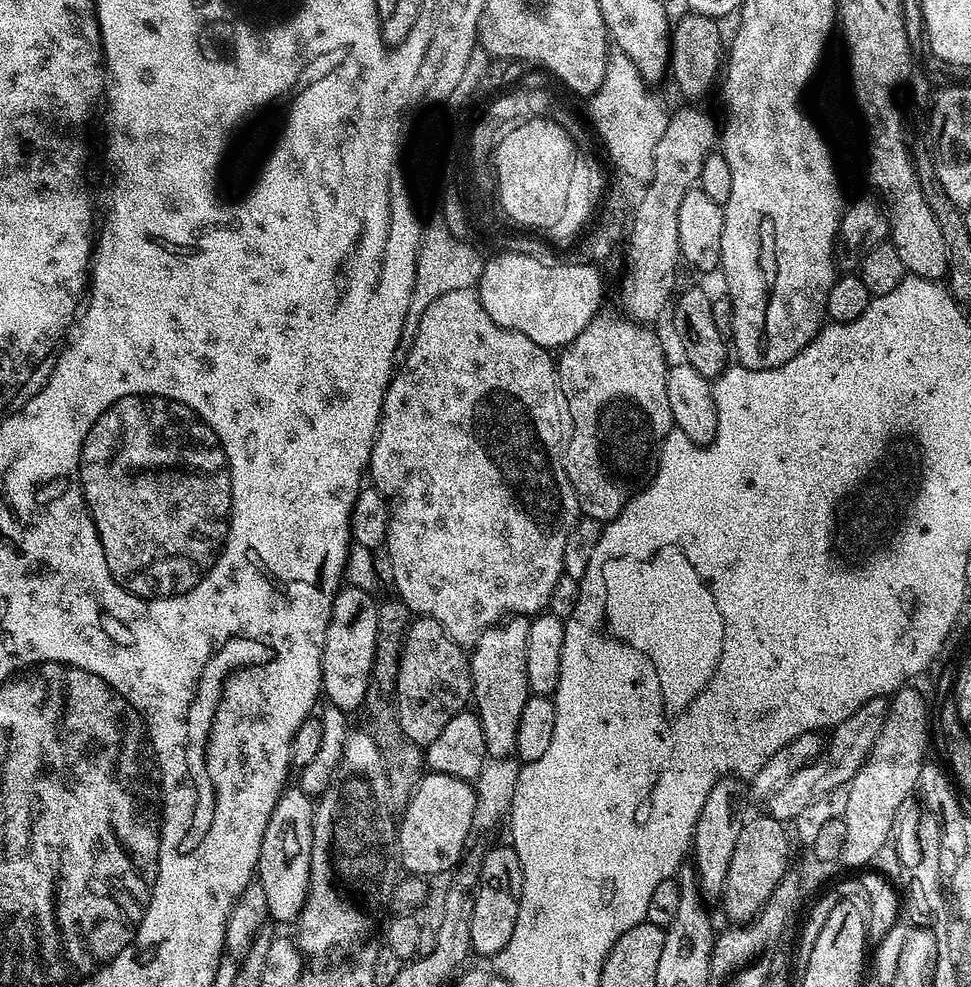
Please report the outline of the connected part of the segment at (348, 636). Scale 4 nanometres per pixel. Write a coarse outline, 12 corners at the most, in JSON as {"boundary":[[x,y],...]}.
{"boundary":[[341,587],[326,626],[320,683],[355,713],[372,677],[378,600]]}

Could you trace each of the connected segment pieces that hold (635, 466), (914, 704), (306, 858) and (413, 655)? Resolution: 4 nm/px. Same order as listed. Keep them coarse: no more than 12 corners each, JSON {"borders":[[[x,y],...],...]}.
{"borders":[[[597,314],[559,353],[564,469],[613,520],[674,428],[659,338]],[[891,697],[866,762],[846,785],[839,863],[864,867],[917,791],[928,704]],[[285,787],[256,876],[291,925],[308,897],[313,797]],[[437,620],[404,632],[402,734],[421,746],[469,707],[469,653]]]}

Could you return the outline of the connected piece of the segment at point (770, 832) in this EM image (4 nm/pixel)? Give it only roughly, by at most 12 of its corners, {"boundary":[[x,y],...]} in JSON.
{"boundary":[[749,819],[722,897],[732,922],[766,906],[788,868],[788,832]]}

